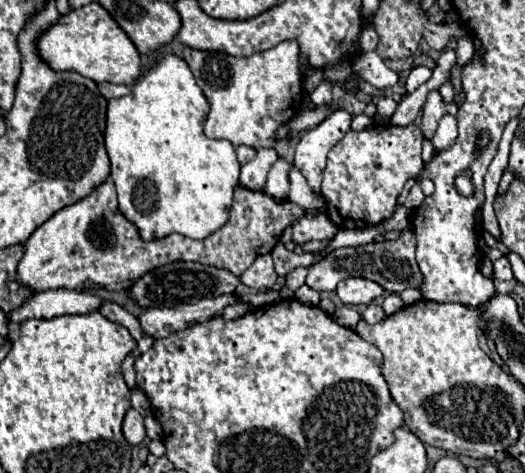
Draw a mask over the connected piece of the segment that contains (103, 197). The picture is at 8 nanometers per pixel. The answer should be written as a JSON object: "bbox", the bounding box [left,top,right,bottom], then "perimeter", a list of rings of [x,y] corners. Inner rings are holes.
{"bbox":[18,178,302,292],"perimeter":[[[108,178],[86,198],[58,210],[50,220],[34,230],[24,244],[26,252],[18,266],[18,278],[36,292],[52,288],[128,290],[128,286],[132,286],[132,282],[148,270],[176,260],[190,260],[240,276],[252,266],[256,256],[272,252],[284,228],[294,224],[300,216],[302,208],[288,200],[276,202],[266,192],[254,192],[238,186],[234,190],[230,220],[212,236],[192,240],[182,234],[170,234],[160,240],[142,242],[136,226],[120,214],[114,182]]]}

